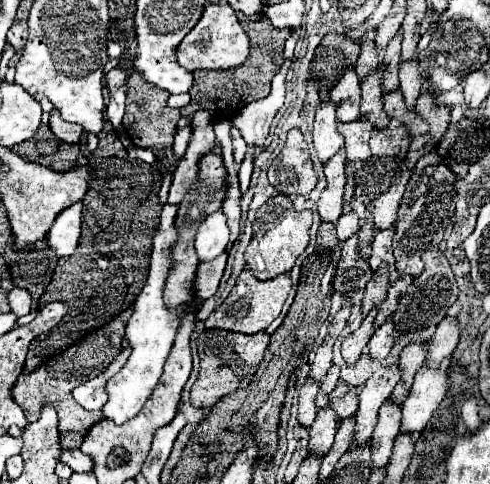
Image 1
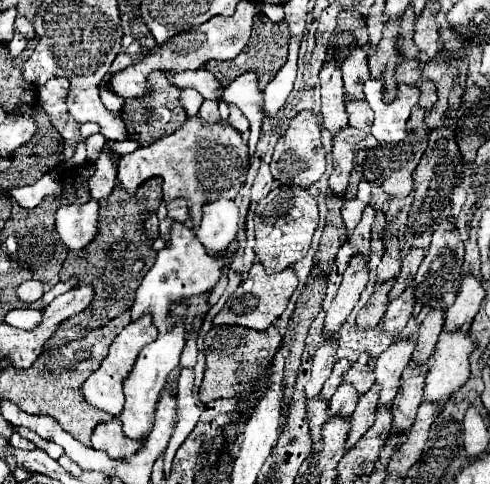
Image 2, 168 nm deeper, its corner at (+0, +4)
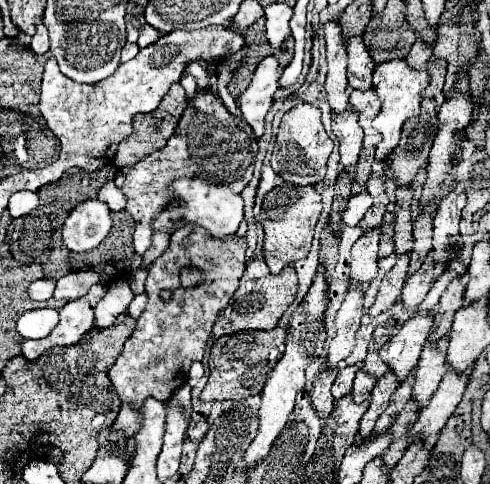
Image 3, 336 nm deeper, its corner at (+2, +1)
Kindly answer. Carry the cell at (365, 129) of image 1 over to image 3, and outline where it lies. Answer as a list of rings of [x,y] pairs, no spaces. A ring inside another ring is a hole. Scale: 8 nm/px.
[[[370,88],[370,90],[354,90],[352,96],[350,96],[350,104],[360,112],[360,126],[364,128],[364,134],[366,134],[366,140],[370,138],[372,142],[370,144],[376,144],[380,142],[380,134],[372,128],[372,120],[378,116],[380,112],[380,100],[376,96],[376,92]]]

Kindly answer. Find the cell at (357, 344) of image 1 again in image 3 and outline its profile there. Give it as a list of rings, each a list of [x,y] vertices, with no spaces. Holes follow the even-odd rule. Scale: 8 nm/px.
[[[408,252],[408,254],[398,254],[398,262],[396,262],[394,268],[382,278],[378,298],[376,298],[374,306],[368,310],[370,316],[376,316],[376,314],[384,312],[384,310],[388,310],[388,308],[398,300],[398,294],[402,292],[402,286],[404,286],[404,282],[406,282],[408,262],[410,262],[410,252]]]

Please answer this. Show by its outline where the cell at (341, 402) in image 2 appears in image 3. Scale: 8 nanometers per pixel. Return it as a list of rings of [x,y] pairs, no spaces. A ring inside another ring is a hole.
[[[360,368],[360,372],[356,374],[356,380],[354,380],[352,396],[356,396],[358,402],[364,400],[364,398],[368,398],[370,392],[372,392],[372,388],[374,388],[374,384],[376,384],[376,378],[374,378],[372,374],[368,374],[368,372],[364,372],[364,370]]]

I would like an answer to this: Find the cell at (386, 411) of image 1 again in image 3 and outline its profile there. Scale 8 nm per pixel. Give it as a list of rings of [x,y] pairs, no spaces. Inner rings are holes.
[[[448,336],[426,342],[420,362],[416,366],[416,384],[414,384],[414,394],[412,394],[414,404],[426,406],[432,394],[436,392],[440,380],[444,378],[448,370],[446,352],[448,352]]]

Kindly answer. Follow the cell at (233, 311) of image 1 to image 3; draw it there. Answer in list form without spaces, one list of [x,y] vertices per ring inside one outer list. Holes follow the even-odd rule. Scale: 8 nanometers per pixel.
[[[260,258],[246,262],[246,270],[244,270],[244,276],[240,278],[240,286],[238,286],[236,294],[232,296],[228,306],[220,312],[220,316],[214,324],[214,332],[212,332],[214,338],[242,332],[242,330],[274,328],[278,324],[278,320],[282,318],[282,314],[286,312],[286,308],[292,304],[292,300],[296,296],[296,286],[298,286],[298,278],[296,278],[296,270],[292,266],[286,266],[280,274],[272,274],[270,268],[266,266],[266,262]]]

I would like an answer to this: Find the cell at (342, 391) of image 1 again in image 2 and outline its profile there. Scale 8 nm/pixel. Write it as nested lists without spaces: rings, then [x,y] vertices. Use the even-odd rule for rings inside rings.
[[[364,353],[364,355],[360,355],[360,359],[342,377],[344,383],[352,383],[354,385],[358,395],[364,395],[374,385],[374,373],[372,373],[370,363],[372,363],[372,359]]]

